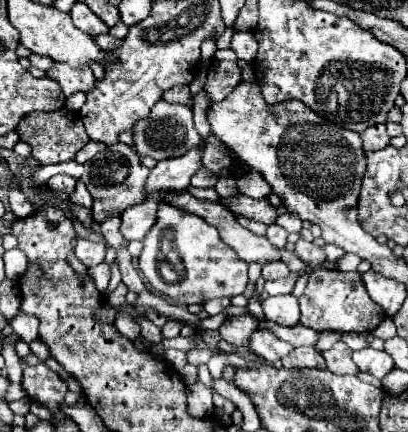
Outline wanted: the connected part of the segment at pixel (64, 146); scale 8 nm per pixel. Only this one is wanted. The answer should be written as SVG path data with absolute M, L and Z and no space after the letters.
M58 109L52 113L42 113L42 111L30 113L20 121L16 131L20 133L20 139L32 147L32 157L36 161L40 161L42 165L72 161L76 157L76 153L90 141L84 131L80 115L70 113L68 109Z

